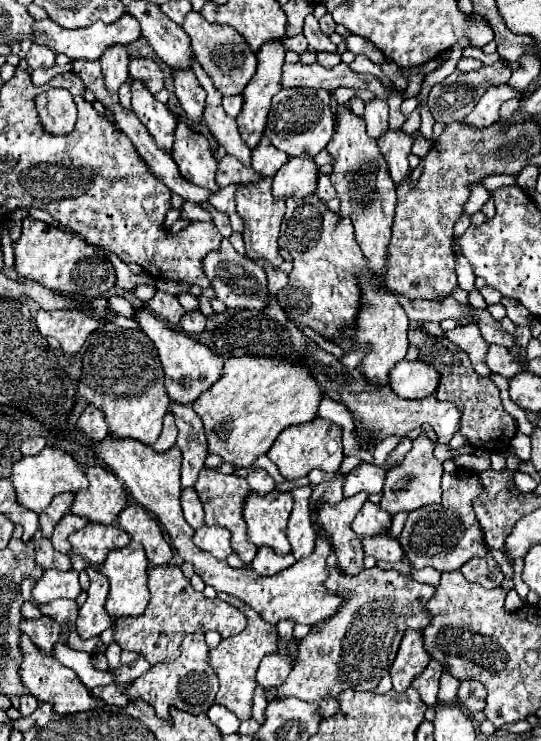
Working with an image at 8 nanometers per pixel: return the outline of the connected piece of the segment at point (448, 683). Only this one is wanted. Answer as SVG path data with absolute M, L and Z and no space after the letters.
M444 670L442 676L440 676L440 694L438 694L438 700L440 702L454 702L456 700L456 686L460 682L448 672Z

